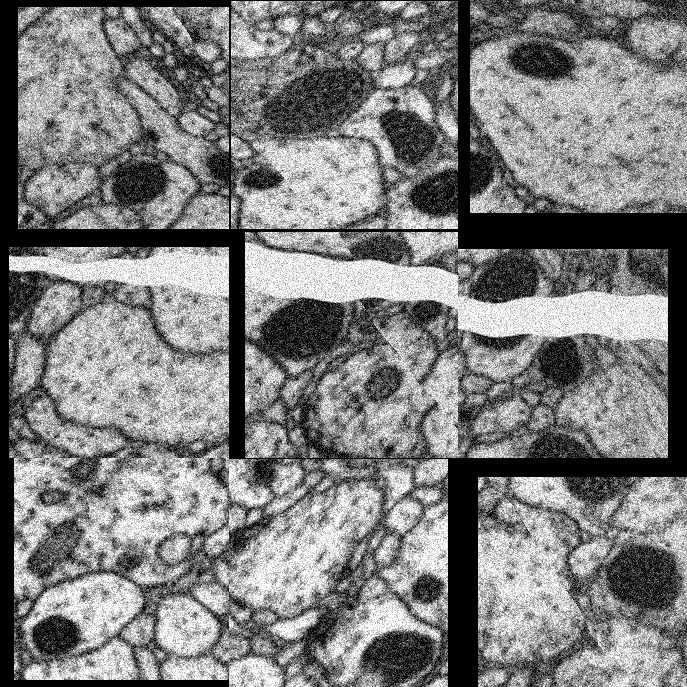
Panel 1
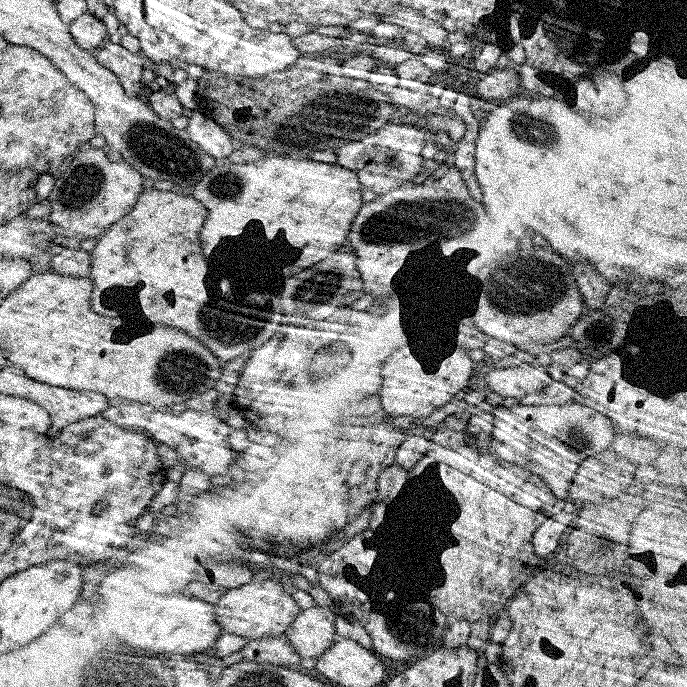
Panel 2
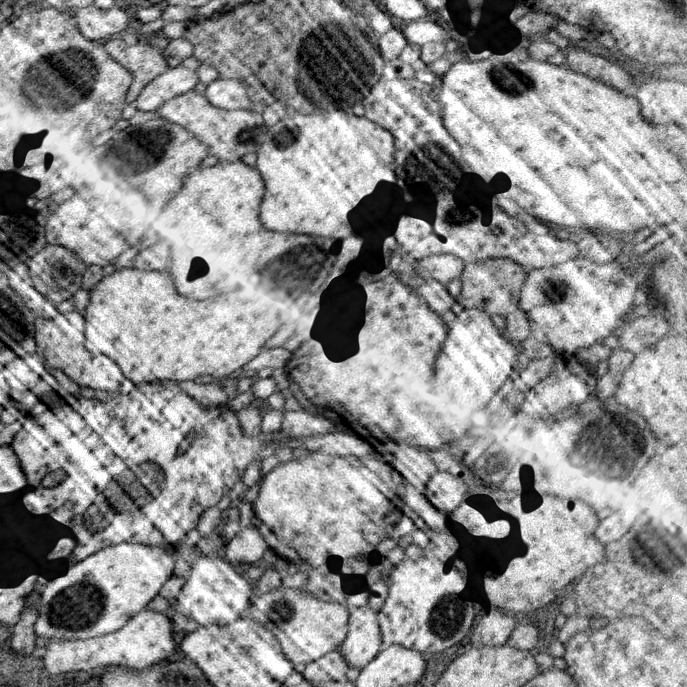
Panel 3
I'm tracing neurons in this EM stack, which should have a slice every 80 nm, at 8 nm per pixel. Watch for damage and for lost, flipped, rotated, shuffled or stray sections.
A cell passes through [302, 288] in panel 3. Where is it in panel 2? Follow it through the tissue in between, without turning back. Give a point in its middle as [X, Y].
[148, 273]

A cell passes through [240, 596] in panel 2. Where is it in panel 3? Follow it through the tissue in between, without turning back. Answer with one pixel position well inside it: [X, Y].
[307, 630]

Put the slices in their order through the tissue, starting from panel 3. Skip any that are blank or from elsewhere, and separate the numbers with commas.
3, 1, 2

